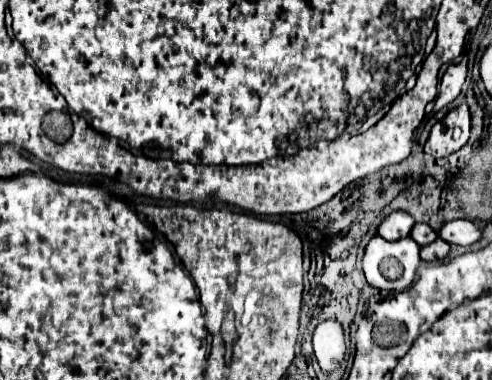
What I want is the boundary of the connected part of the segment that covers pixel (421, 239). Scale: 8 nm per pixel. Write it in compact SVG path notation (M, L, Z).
M416 223L410 235L412 235L412 239L414 239L420 247L424 247L424 245L432 243L432 241L438 237L438 235L434 233L434 229L432 229L430 225L426 225L426 223Z

